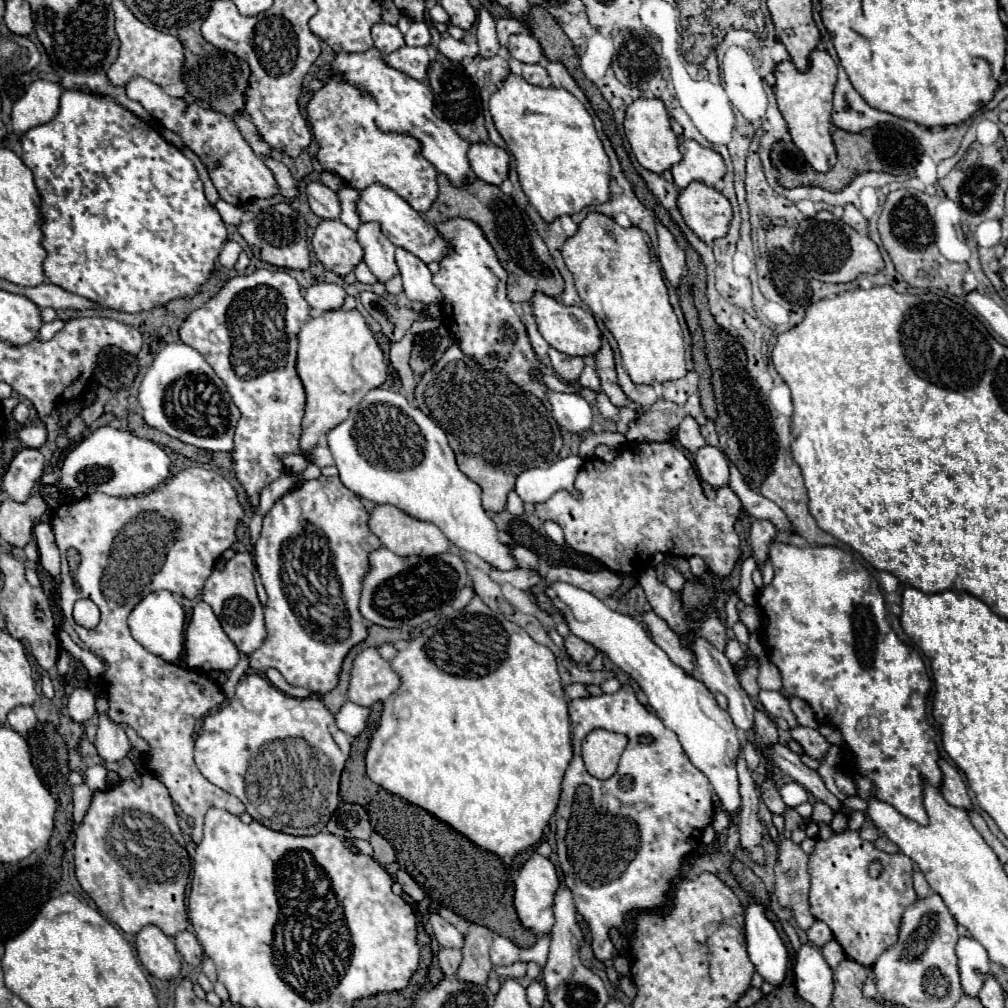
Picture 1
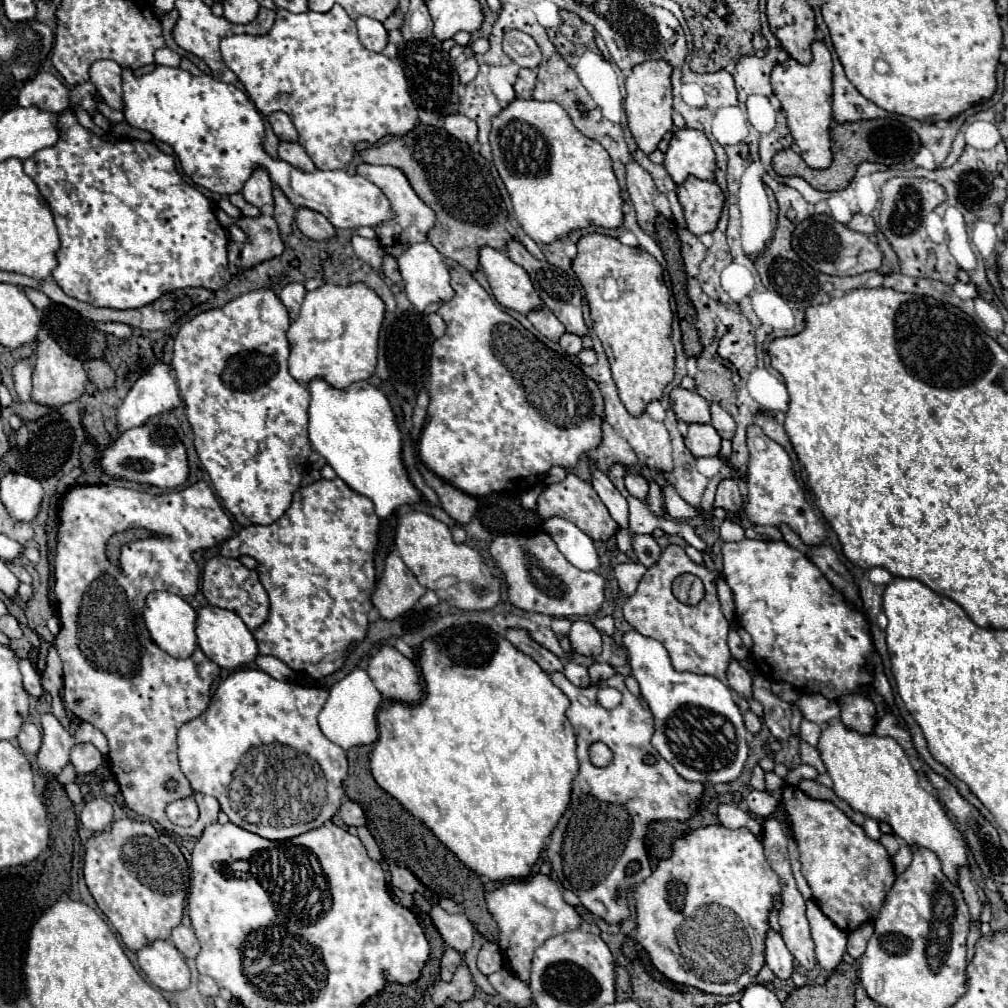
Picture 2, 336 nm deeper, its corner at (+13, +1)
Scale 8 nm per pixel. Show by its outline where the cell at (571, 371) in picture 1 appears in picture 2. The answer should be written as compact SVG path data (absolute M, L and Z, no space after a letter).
M543 307L539 311L529 311L527 319L533 323L533 327L539 333L543 333L545 337L549 337L553 341L559 341L559 335L563 335L563 331L565 331L565 327L559 323L559 319L555 319L553 311L547 307Z

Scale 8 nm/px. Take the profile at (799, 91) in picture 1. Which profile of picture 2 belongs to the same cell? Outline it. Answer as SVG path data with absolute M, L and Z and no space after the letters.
M823 41L813 43L813 61L809 65L801 65L795 59L787 59L785 63L779 63L771 71L771 85L775 97L781 101L783 111L787 113L789 129L795 137L797 147L801 149L803 161L813 169L827 169L833 161L831 151L831 69L833 59Z

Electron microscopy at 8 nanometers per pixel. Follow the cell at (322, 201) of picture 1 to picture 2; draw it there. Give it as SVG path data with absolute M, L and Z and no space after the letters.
M281 141L279 143L279 157L287 163L291 163L293 167L299 167L303 171L315 171L315 165L311 161L311 157L307 155L307 151L299 145L299 143L291 143L291 141Z

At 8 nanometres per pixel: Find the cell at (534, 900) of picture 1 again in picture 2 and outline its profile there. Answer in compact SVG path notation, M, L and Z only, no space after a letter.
M541 873L523 881L509 881L495 889L487 895L487 907L499 925L499 947L503 951L505 965L523 983L529 981L535 949L541 947L549 937L573 931L581 925L579 913L563 901L563 887Z

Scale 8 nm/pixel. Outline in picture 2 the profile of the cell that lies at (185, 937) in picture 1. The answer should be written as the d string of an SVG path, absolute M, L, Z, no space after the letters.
M179 925L173 929L173 935L171 935L171 941L173 945L185 955L185 957L197 957L199 953L199 941L195 937L195 931L193 927L185 927L185 925Z

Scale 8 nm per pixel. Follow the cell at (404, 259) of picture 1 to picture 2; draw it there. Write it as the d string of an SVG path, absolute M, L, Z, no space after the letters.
M415 243L411 245L399 259L399 271L403 275L403 283L405 283L405 295L409 297L409 301L413 303L413 307L419 313L435 313L445 301L453 299L455 291L449 283L449 269L443 263L441 253L429 243Z

